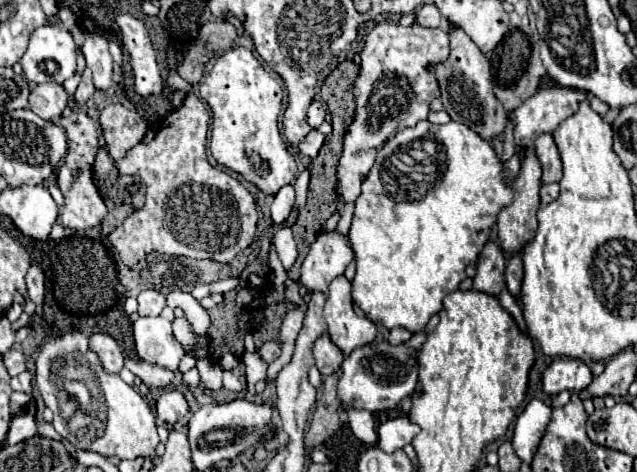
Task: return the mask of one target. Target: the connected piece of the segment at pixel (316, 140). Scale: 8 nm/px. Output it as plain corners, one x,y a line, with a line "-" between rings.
312,131
304,139
304,143
300,143
300,153
306,155
306,157
310,157
310,159
316,159
316,155
318,155
318,151
320,151
322,145
324,145
324,135
320,131

